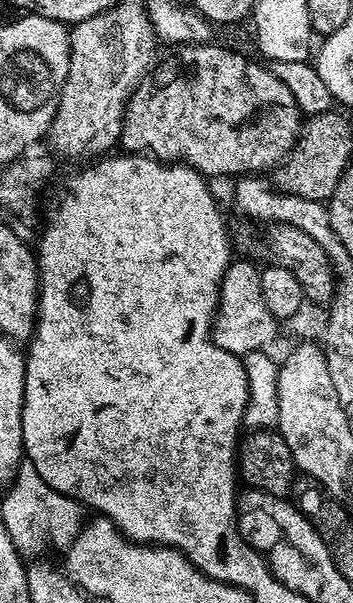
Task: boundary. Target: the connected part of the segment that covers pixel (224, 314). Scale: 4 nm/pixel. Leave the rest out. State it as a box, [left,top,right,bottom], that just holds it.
[212,257,280,355]

